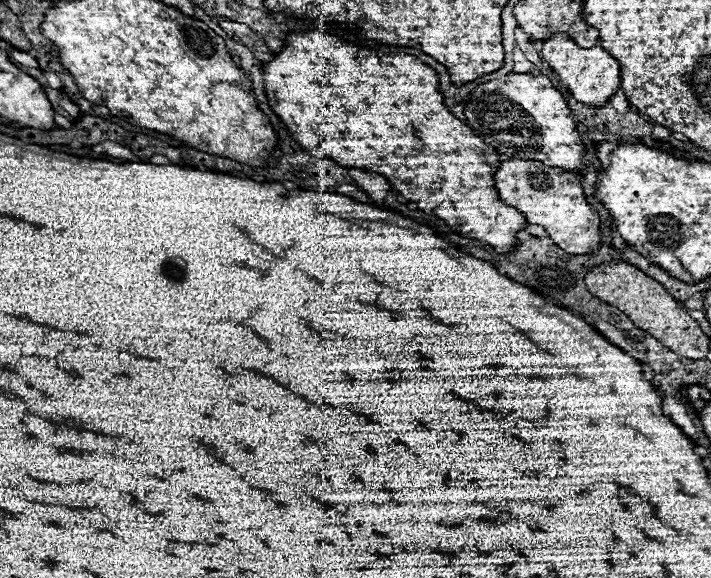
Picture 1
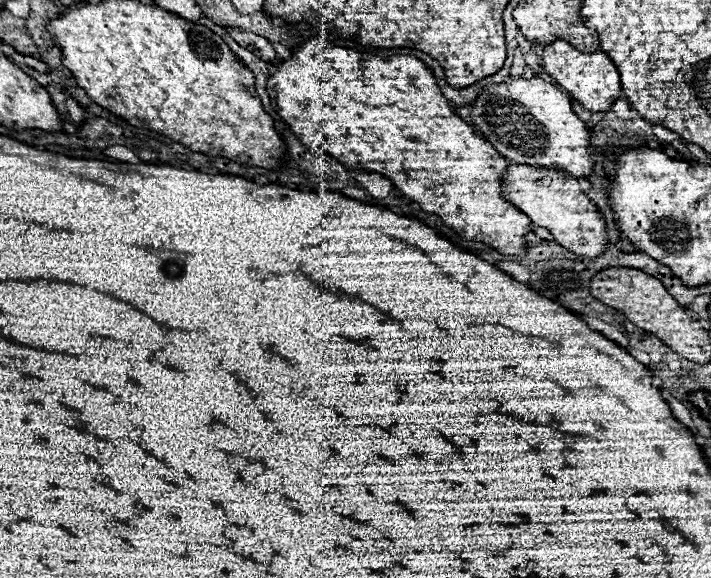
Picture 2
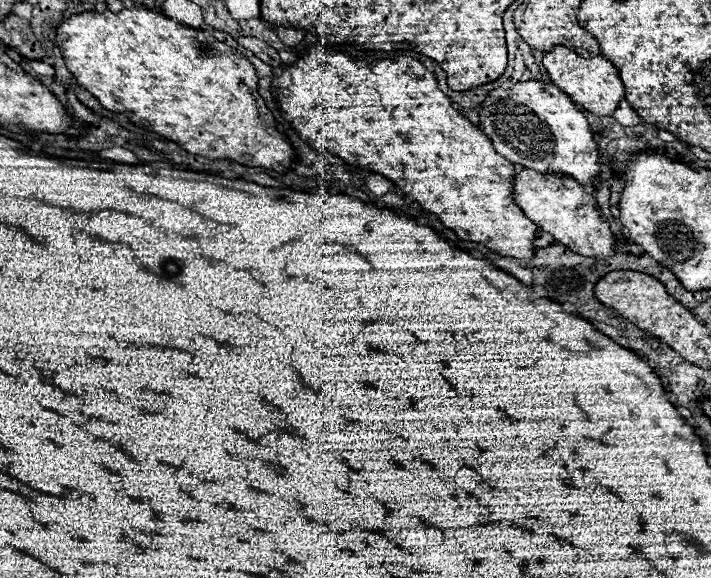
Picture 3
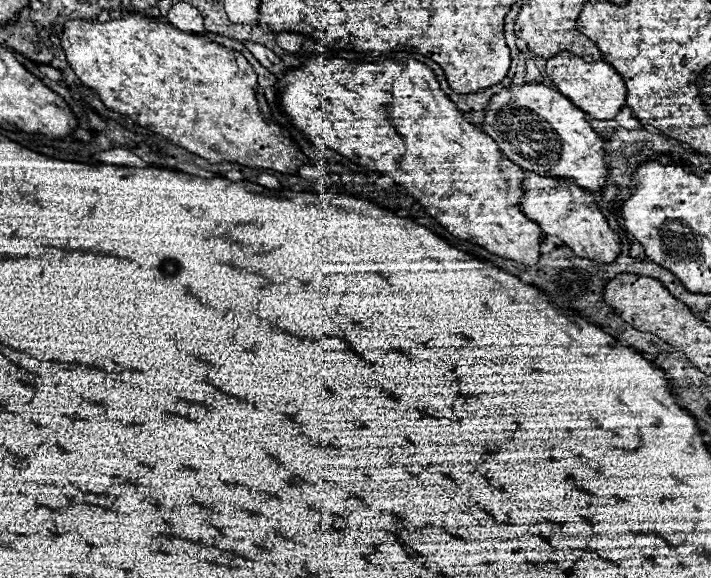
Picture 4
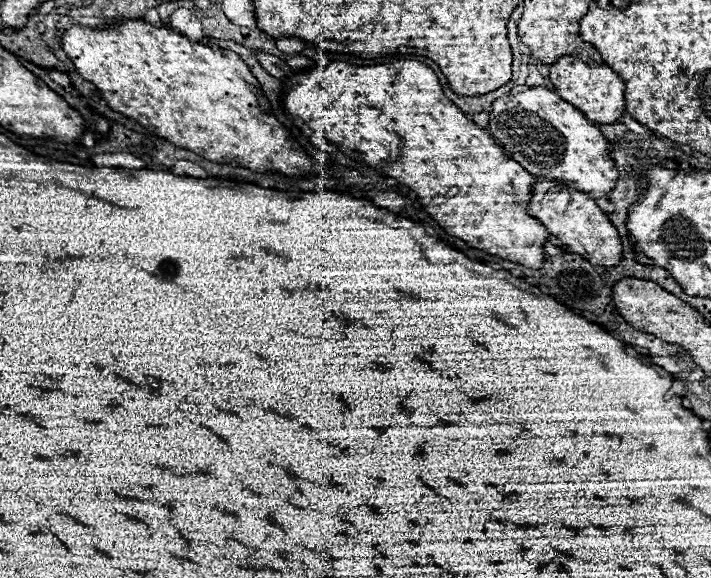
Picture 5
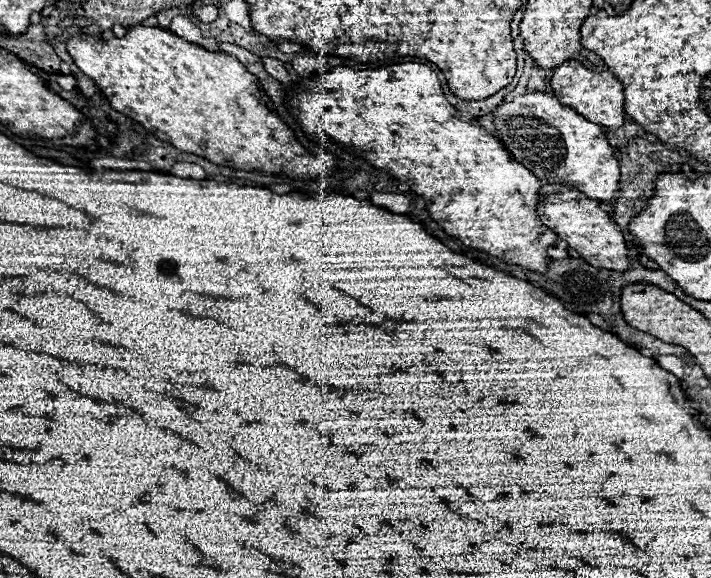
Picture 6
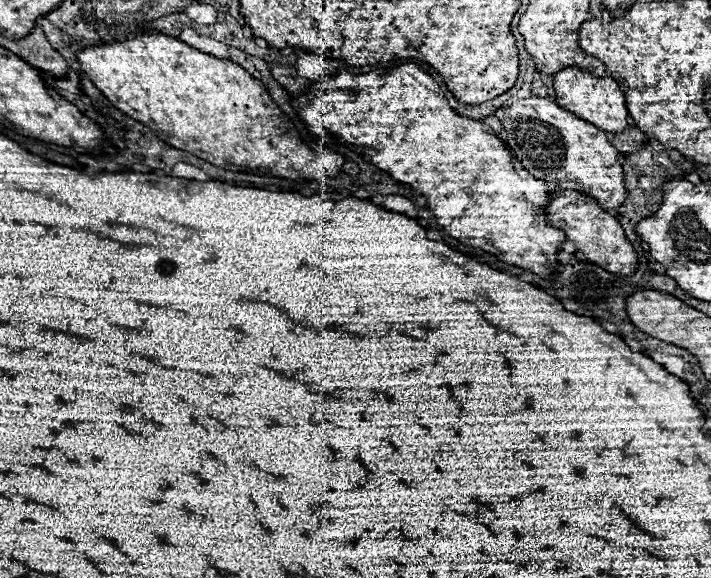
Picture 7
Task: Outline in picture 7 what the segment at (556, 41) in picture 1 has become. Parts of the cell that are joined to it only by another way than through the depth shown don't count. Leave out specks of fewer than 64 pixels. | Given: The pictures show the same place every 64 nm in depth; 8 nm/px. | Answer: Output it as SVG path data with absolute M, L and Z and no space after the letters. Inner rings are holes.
M568 66L568 68L562 68L558 74L554 74L552 86L556 90L556 102L564 110L574 112L578 118L598 126L600 130L616 134L628 126L628 110L626 110L626 100L624 100L622 88L610 76L600 78L600 76L582 72L578 66Z

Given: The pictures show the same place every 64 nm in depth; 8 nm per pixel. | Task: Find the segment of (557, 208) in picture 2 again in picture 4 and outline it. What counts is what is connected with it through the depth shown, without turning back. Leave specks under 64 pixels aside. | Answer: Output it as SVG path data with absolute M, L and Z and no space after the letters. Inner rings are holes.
M528 172L522 180L522 212L534 220L544 234L560 238L574 254L582 258L592 258L594 262L614 262L620 254L620 240L618 234L608 226L604 214L598 210L596 198L592 192L576 186L572 180L562 178L546 178L538 176L536 172Z

